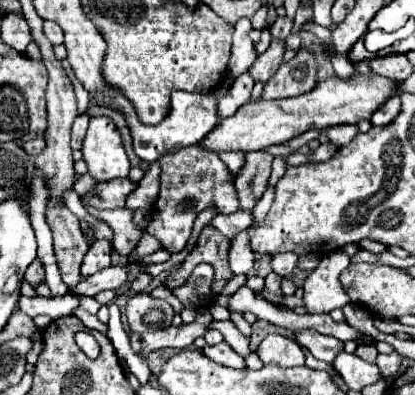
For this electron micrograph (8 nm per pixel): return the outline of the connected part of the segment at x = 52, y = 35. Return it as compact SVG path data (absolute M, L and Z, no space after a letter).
M44 22L44 34L52 44L62 44L64 42L64 32L58 24L54 22Z

